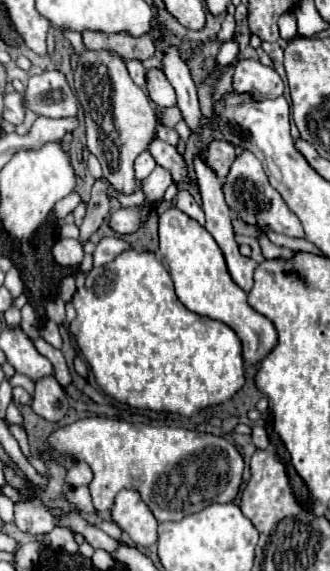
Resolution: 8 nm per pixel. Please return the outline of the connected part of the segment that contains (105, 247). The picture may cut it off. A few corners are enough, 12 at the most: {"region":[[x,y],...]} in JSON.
{"region":[[105,237],[93,253],[95,267],[133,249],[121,237]]}

